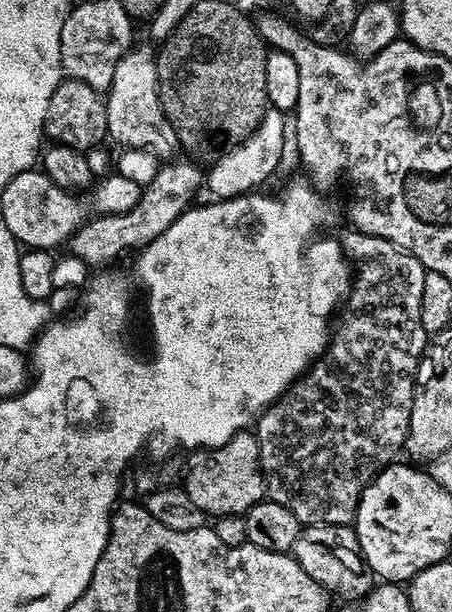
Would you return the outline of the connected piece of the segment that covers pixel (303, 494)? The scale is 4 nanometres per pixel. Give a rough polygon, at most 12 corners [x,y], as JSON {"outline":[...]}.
{"outline":[[348,229],[321,357],[257,419],[270,501],[351,526],[407,444],[427,271]]}

